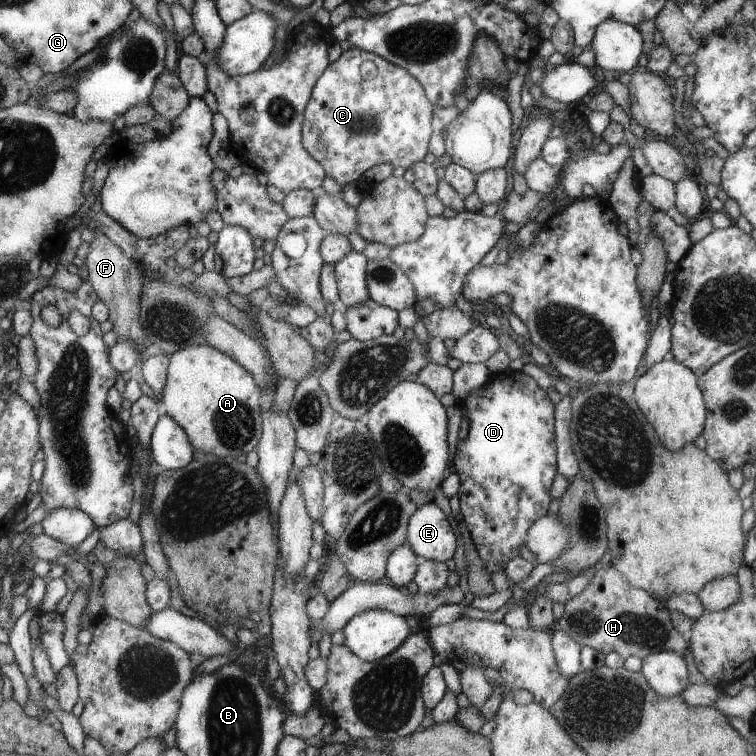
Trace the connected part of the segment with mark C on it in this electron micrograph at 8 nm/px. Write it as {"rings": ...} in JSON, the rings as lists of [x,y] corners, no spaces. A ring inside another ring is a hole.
{"rings":[[[350,48],[322,73],[306,105],[301,142],[306,152],[322,165],[327,177],[339,186],[368,176],[369,169],[382,163],[407,169],[421,161],[431,136],[431,104],[422,85],[406,69],[390,64],[374,53]]]}

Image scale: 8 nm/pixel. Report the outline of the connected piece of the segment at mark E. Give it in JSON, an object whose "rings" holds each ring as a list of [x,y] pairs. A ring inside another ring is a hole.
{"rings":[[[433,501],[419,506],[410,517],[405,542],[418,558],[441,563],[452,558],[457,548],[457,536],[451,524]]]}

